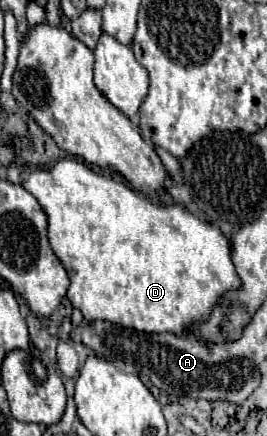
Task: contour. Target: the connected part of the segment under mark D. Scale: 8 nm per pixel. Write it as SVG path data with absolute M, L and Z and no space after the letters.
M60 160L52 168L34 170L24 180L22 186L40 202L40 206L48 214L48 238L50 238L50 246L52 246L54 254L62 260L62 264L64 264L64 268L66 268L66 272L70 276L70 288L68 288L66 296L68 296L68 300L72 302L74 308L82 310L86 320L108 320L108 322L114 322L118 326L132 328L132 330L138 330L138 332L174 332L174 334L184 334L188 330L190 332L198 330L198 326L202 322L206 322L206 318L210 318L210 314L212 314L214 306L218 306L220 298L226 292L240 288L240 280L238 280L238 274L236 274L234 264L232 264L232 242L222 234L222 230L218 226L200 220L198 216L194 216L192 212L188 212L180 204L158 206L148 196L132 190L122 180L114 180L112 176L98 174L92 168L88 168L84 162L80 162L80 160Z

